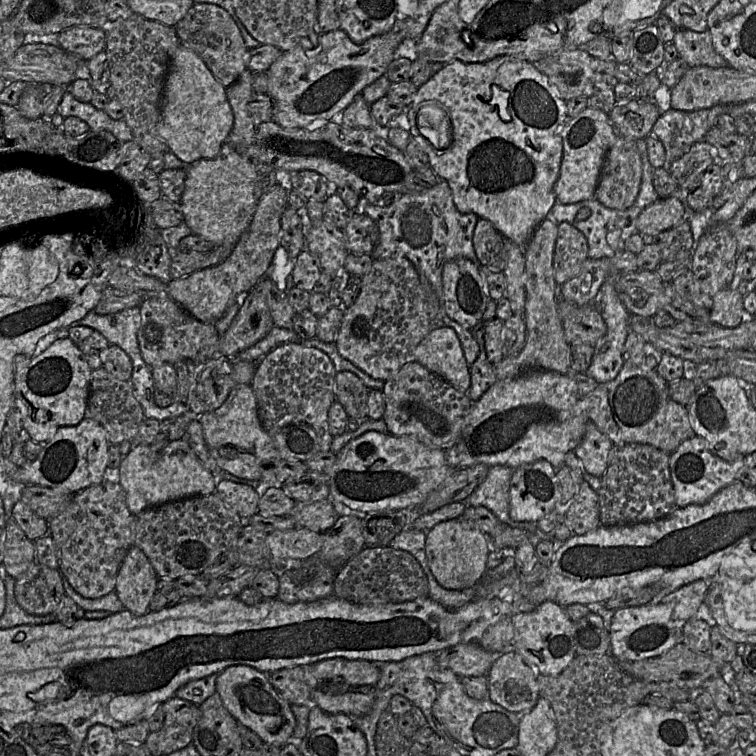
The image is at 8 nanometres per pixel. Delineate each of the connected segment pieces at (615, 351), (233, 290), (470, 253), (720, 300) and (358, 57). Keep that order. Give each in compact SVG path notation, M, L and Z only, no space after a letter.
M608 277L599 290L597 305L601 316L606 323L606 334L595 344L591 365L586 375L593 378L598 384L605 384L613 381L624 365L623 347L630 331L631 314L622 304L615 289L615 278Z
M279 184L264 193L250 226L236 242L227 259L211 264L205 270L172 279L166 286L170 298L195 319L204 323L215 323L232 304L251 291L264 277L270 278L280 291L285 291L287 277L295 266L295 259L291 259L280 246L281 216L288 207L288 194Z
M443 179L425 190L401 194L396 201L384 207L370 204L366 199L360 198L359 211L356 212L366 214L377 224L379 237L371 253L374 260L403 255L413 263L417 270L425 274L439 300L437 322L441 322L443 327L450 327L456 332L466 362L471 367L479 355L479 346L472 333L450 319L445 311L442 271L446 262L457 258L469 259L475 263L477 268L482 266L473 245L474 230L479 217L474 213L462 214L457 210L453 202L452 190Z
M726 288L719 291L713 297L713 308L710 313L711 322L724 328L738 327L742 322L745 321L745 317L751 316L744 309L743 299L744 296L737 290Z
M411 17L403 18L402 20L396 19L390 31L378 36L371 37L361 44L355 44L354 42L352 42L346 32L339 28L331 32L320 34L318 37L318 44L316 46L313 45L312 40L303 39L301 45L296 45L291 50L282 51L280 57L267 70L268 94L273 100L273 121L283 128L305 128L307 126L310 126L311 124L317 124L318 120L330 121L330 119L335 114L342 112L344 109L346 109L353 102L356 96L361 94L361 92L367 86L369 86L371 83L373 83L379 77L386 73L390 63L394 60L394 53L396 48L404 38L409 37L409 29L411 29L412 23L413 18Z

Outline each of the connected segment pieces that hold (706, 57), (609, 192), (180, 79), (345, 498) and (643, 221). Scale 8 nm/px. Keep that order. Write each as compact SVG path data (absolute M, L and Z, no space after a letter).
M678 28L671 42L674 43L679 57L690 67L722 68L728 66L726 60L714 49L709 30L696 32Z
M619 137L609 149L595 189L596 199L605 207L625 210L635 202L642 180L642 161L636 140Z
M180 45L171 59L165 78L158 122L159 137L180 160L193 164L219 155L233 125L234 115L226 88L193 50Z
M368 431L349 441L339 452L333 465L324 472L328 476L330 500L354 509L374 512L381 510L401 510L422 504L428 495L439 487L454 471L446 462L445 450L428 446L408 436L395 436L390 433Z
M678 196L658 199L637 217L636 229L643 236L655 236L685 219L685 208Z

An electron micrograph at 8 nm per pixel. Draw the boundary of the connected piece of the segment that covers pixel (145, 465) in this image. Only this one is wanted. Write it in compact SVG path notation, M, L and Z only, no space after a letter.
M186 438L170 442L138 444L131 448L119 465L119 483L125 491L133 515L170 501L216 493L218 478L206 469L192 451Z

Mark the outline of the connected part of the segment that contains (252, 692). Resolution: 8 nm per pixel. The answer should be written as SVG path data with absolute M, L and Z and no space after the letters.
M246 665L229 666L216 678L216 693L236 721L254 732L264 744L282 748L291 740L296 726L291 705L271 685L268 674Z

